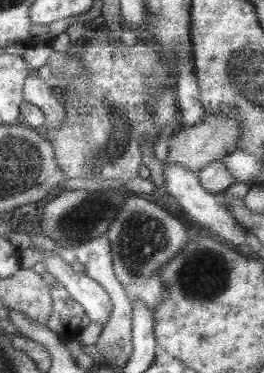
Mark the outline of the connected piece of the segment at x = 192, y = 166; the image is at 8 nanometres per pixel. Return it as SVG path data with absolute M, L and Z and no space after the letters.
M205 114L203 119L191 126L176 129L171 135L167 156L163 161L175 163L197 174L207 163L215 159L225 158L237 147L239 138L239 121L235 117L223 117L223 115Z

